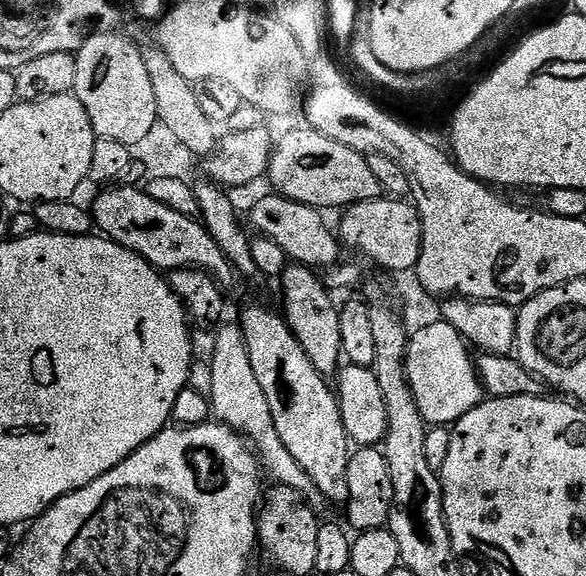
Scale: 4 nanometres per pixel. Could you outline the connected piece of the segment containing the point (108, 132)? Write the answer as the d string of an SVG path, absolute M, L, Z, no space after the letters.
M94 32L86 38L85 42L75 52L75 84L72 93L83 104L87 116L91 120L93 130L98 138L119 140L119 144L135 147L139 140L150 132L158 121L156 114L155 93L147 66L141 59L141 47L137 42L128 42L119 32Z

